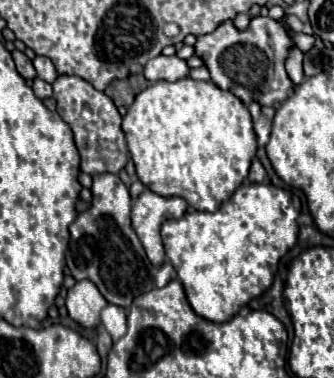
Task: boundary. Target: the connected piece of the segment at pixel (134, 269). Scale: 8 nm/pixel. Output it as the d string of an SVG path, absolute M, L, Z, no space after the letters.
M98 174L92 182L90 206L70 224L66 266L74 280L90 280L116 306L130 308L132 300L154 288L154 268L132 228L130 194L118 174Z

